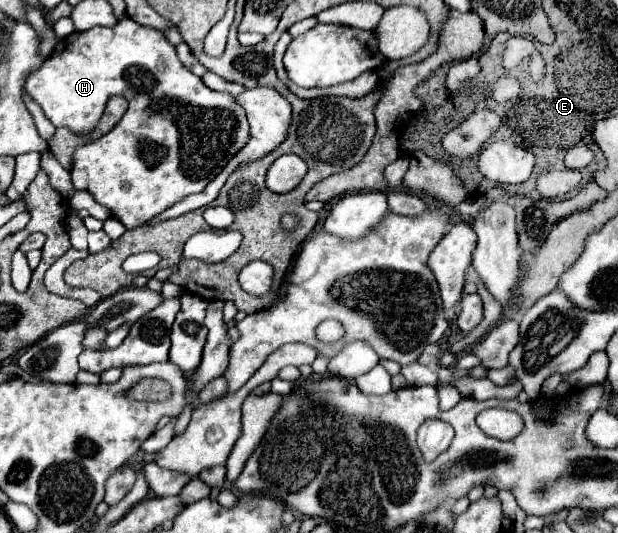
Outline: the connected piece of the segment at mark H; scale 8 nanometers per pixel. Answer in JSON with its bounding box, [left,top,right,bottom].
[26,18,250,228]

